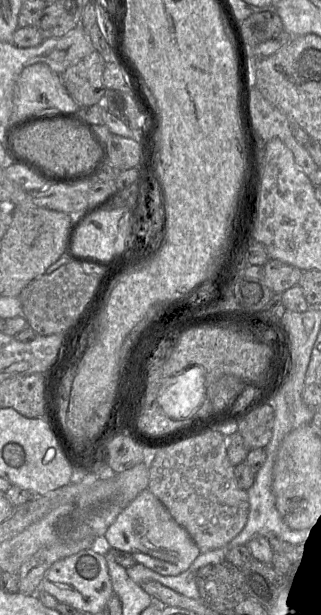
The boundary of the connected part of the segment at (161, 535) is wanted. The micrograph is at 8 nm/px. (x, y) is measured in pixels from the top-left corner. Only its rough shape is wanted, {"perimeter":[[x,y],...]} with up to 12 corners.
{"perimeter":[[148,489],[99,542],[161,575],[201,553]]}

